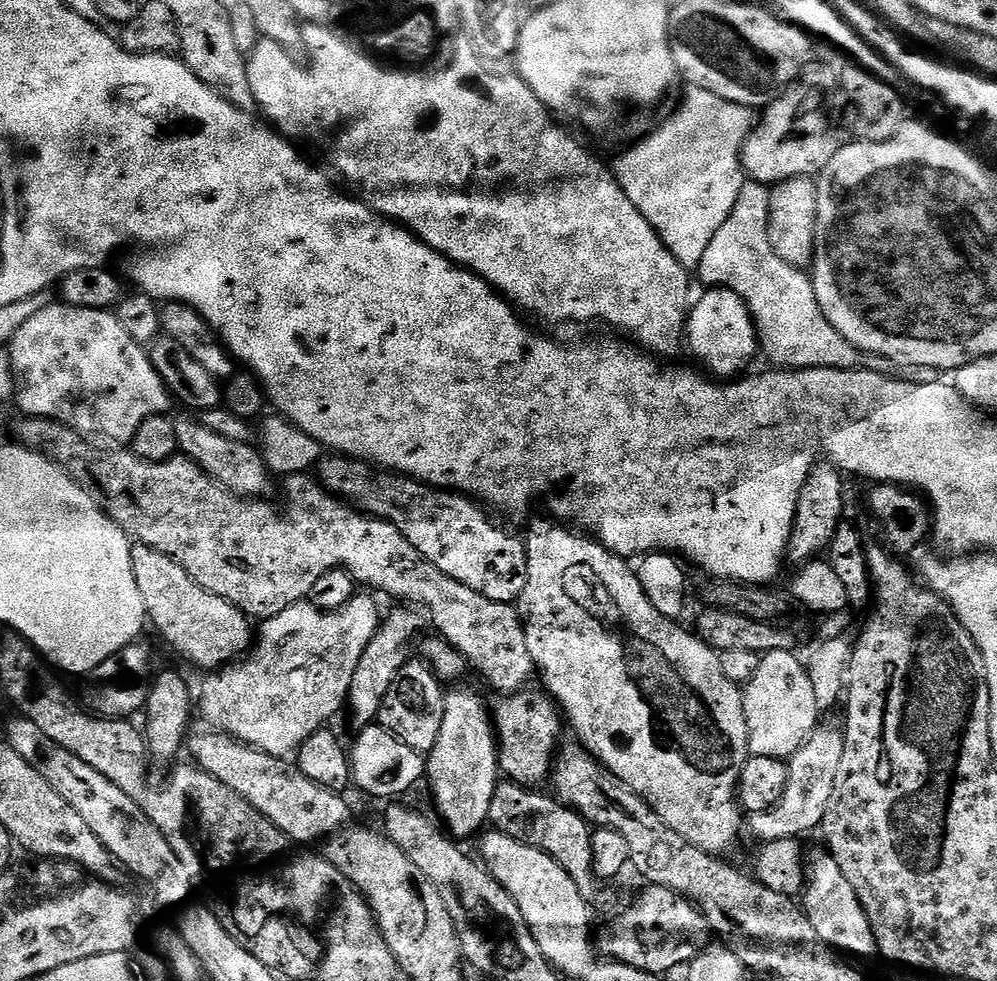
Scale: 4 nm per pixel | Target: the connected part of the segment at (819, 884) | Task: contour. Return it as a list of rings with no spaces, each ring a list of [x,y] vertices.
[[[830,854],[818,857],[813,868],[811,865],[810,879],[802,893],[802,907],[808,914],[808,921],[814,926],[816,937],[825,944],[832,945],[849,957],[877,955],[878,939],[873,920],[851,879],[842,874],[838,862]]]

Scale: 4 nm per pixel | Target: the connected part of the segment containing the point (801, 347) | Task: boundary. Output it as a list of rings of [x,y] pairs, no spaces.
[[[745,181],[730,218],[706,248],[696,275],[707,287],[724,287],[743,298],[751,311],[761,351],[776,364],[775,367],[788,370],[821,367],[844,371],[875,369],[877,357],[861,352],[842,338],[822,314],[811,277],[775,253],[769,236],[770,192],[765,184]]]

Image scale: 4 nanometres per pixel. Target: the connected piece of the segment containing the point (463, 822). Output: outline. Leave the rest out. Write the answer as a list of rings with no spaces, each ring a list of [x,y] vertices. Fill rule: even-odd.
[[[472,688],[449,691],[444,698],[442,730],[426,760],[426,784],[432,787],[443,827],[456,838],[479,833],[489,823],[490,802],[494,802],[494,790],[501,780],[500,750],[490,704]]]

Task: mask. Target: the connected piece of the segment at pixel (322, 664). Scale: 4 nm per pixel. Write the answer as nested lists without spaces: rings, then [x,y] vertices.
[[[357,594],[352,601],[341,608],[333,608],[325,610],[317,608],[315,603],[301,602],[286,606],[286,610],[282,610],[282,614],[274,614],[269,620],[263,621],[258,628],[258,635],[254,640],[254,647],[250,654],[245,655],[239,662],[233,662],[219,670],[213,671],[204,680],[204,693],[199,693],[198,708],[204,711],[204,716],[209,720],[209,725],[215,726],[219,731],[227,732],[228,735],[240,740],[243,744],[247,744],[250,748],[258,748],[263,752],[268,752],[271,756],[281,758],[287,757],[289,754],[295,753],[300,745],[306,742],[306,738],[313,736],[315,732],[321,731],[325,727],[324,724],[339,708],[345,707],[348,691],[350,690],[350,682],[354,682],[354,672],[358,670],[358,664],[362,662],[362,654],[366,654],[366,646],[370,646],[370,638],[374,638],[374,634],[379,630],[382,623],[382,611],[376,605],[376,600],[372,596],[364,596]]]

